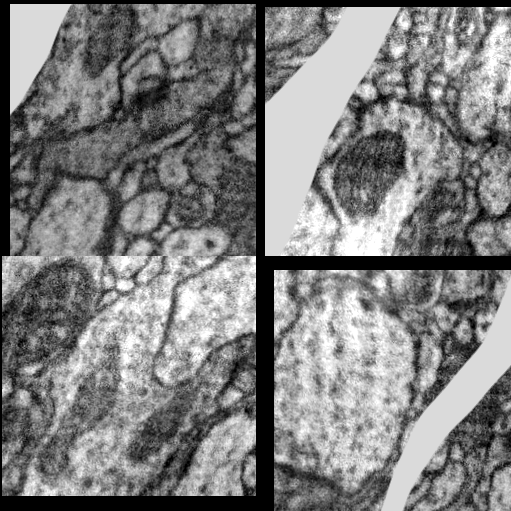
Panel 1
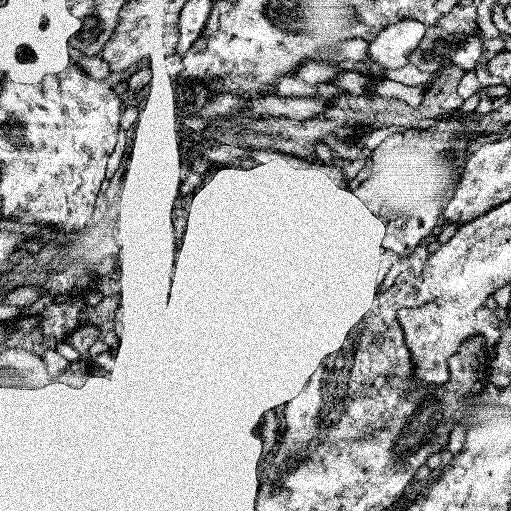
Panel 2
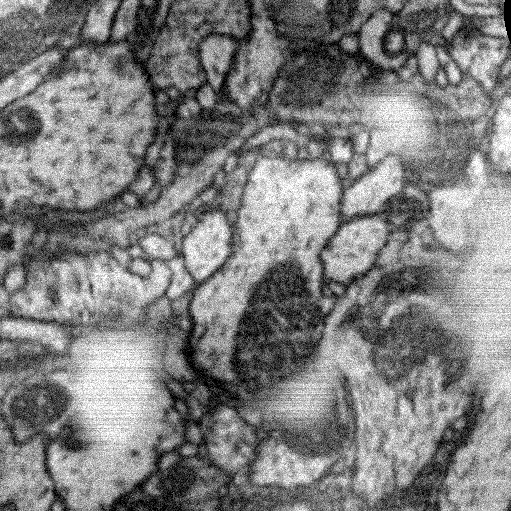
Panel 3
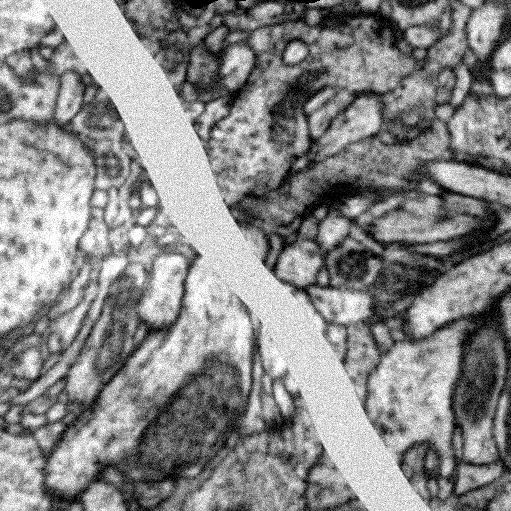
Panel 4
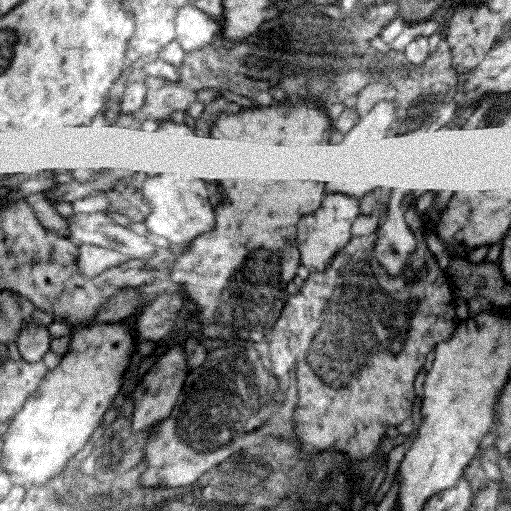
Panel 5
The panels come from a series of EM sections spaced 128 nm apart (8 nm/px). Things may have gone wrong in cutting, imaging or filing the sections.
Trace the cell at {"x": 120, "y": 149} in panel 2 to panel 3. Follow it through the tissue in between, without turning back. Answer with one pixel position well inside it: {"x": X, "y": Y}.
{"x": 140, "y": 189}

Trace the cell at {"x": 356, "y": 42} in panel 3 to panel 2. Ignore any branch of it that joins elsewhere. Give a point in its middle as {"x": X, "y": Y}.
{"x": 353, "y": 51}

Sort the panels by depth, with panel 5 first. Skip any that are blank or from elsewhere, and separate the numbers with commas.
5, 3, 2, 1, 4

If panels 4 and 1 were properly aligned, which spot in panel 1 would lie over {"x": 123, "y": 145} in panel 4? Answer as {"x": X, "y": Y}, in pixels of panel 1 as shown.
{"x": 436, "y": 334}

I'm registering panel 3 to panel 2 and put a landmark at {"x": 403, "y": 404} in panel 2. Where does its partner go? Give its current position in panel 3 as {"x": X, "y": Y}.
{"x": 430, "y": 368}

